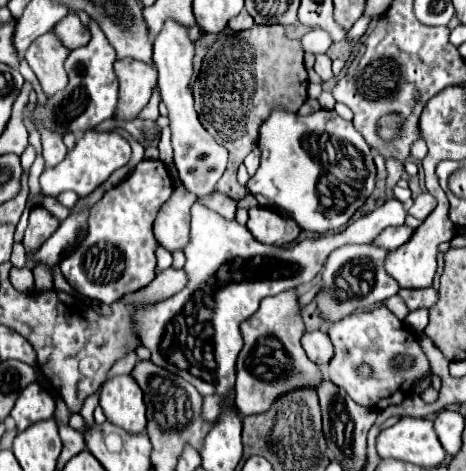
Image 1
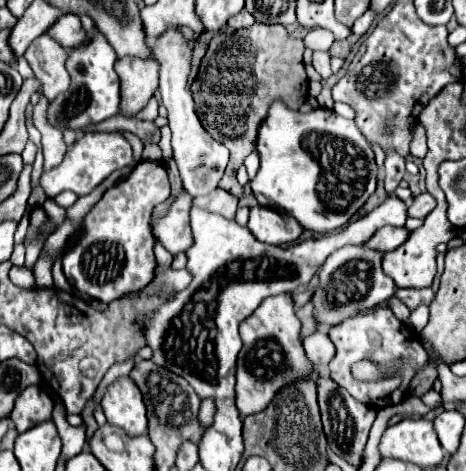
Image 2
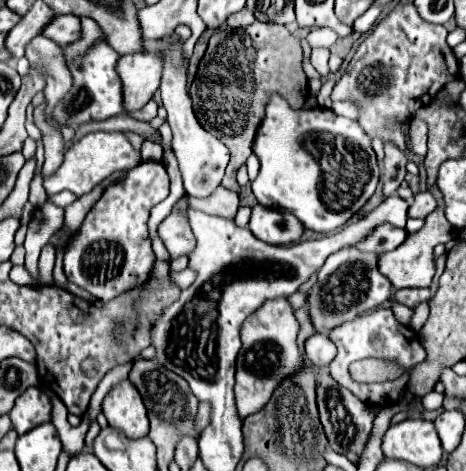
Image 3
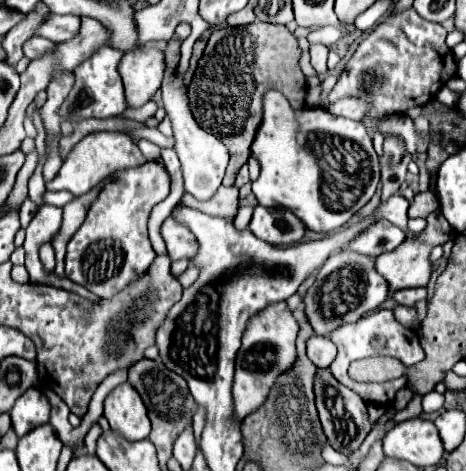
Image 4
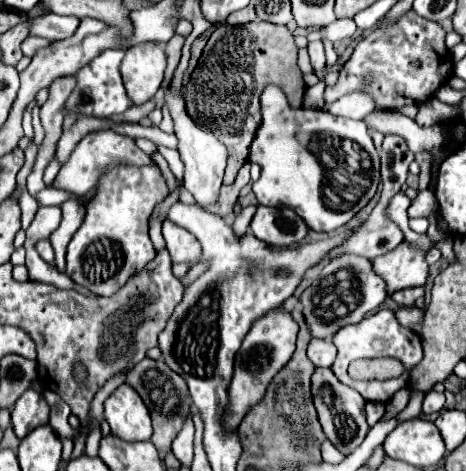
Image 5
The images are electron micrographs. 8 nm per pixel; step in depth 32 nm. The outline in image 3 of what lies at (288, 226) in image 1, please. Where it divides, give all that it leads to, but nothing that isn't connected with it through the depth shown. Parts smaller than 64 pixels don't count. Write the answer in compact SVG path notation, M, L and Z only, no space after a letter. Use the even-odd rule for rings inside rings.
M258 204L252 208L250 230L256 238L260 238L266 244L284 246L298 242L304 232L304 226L296 222L296 216L292 216L290 212Z

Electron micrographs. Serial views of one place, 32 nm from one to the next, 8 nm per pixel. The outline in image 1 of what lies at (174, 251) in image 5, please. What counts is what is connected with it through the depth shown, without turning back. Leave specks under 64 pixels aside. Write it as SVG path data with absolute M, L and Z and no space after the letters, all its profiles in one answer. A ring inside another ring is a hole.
M178 184L172 196L162 204L154 222L154 236L166 250L182 250L184 244L188 244L190 206L194 202L196 196Z

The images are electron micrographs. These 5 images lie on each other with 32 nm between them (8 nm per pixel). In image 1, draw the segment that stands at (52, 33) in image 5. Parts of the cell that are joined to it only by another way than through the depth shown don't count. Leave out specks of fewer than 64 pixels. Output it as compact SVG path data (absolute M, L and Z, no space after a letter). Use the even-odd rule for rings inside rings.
M70 12L68 18L64 18L56 28L54 34L60 36L60 40L64 42L64 46L68 46L70 50L86 46L90 42L90 30L80 22L80 18L76 14Z

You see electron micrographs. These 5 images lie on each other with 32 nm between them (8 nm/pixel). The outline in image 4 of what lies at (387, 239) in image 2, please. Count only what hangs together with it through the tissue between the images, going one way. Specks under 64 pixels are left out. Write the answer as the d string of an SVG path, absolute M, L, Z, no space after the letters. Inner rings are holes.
M378 220L376 224L372 224L372 228L368 228L368 232L360 234L356 242L350 244L350 248L360 254L380 256L400 246L404 238L406 234L400 228L396 228L394 224L388 224L388 220Z

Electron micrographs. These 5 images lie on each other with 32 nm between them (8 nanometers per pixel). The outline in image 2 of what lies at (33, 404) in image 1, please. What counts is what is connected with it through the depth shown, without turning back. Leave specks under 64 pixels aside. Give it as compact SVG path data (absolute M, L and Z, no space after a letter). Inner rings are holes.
M34 384L34 386L28 386L18 396L10 418L14 420L16 430L24 432L24 430L32 428L38 422L50 420L52 418L52 410L54 410L54 400L50 398L50 394Z

